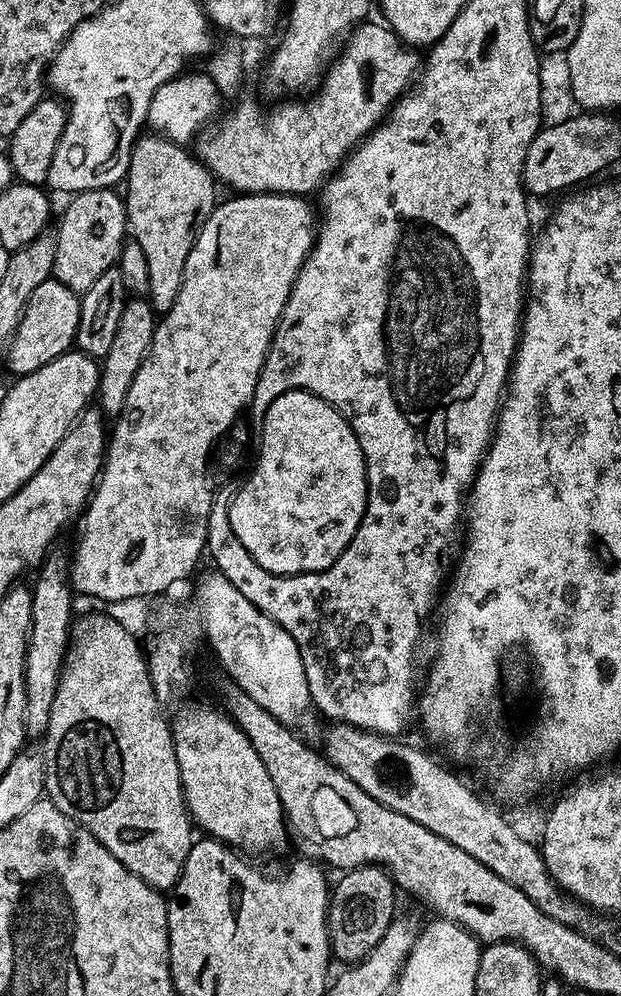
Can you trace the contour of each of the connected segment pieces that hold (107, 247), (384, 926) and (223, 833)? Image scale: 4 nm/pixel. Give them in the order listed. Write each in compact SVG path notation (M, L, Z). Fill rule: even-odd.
M99 188L98 190L86 190L85 192L75 193L72 200L64 208L64 217L60 220L60 228L55 229L56 234L56 253L54 254L54 270L52 276L65 284L70 290L77 294L83 294L106 274L119 261L121 248L126 241L128 232L128 215L124 209L124 201L119 191L110 188Z
M364 864L343 873L340 881L335 881L330 892L328 905L328 939L332 945L332 956L345 960L345 965L357 964L365 960L382 942L386 930L392 925L396 912L398 889L392 877L375 864Z
M188 704L178 709L176 717L173 715L170 720L180 785L184 791L184 802L188 805L188 815L192 817L195 827L204 831L201 833L214 840L223 840L230 848L244 854L268 852L275 844L283 842L284 828L286 832L286 817L278 798L278 790L274 790L274 782L266 766L262 766L262 758L258 758L258 750L254 750L248 735L231 716L219 707L216 708L207 708L204 704Z

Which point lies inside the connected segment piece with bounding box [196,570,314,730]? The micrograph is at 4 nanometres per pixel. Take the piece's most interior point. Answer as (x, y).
(256, 653)

